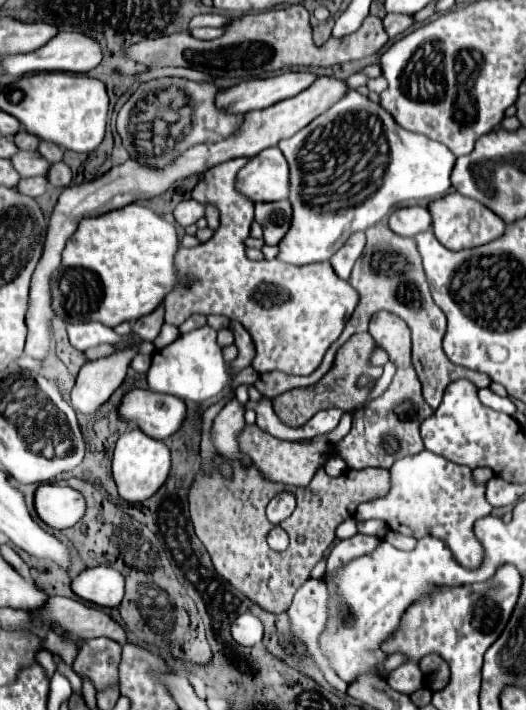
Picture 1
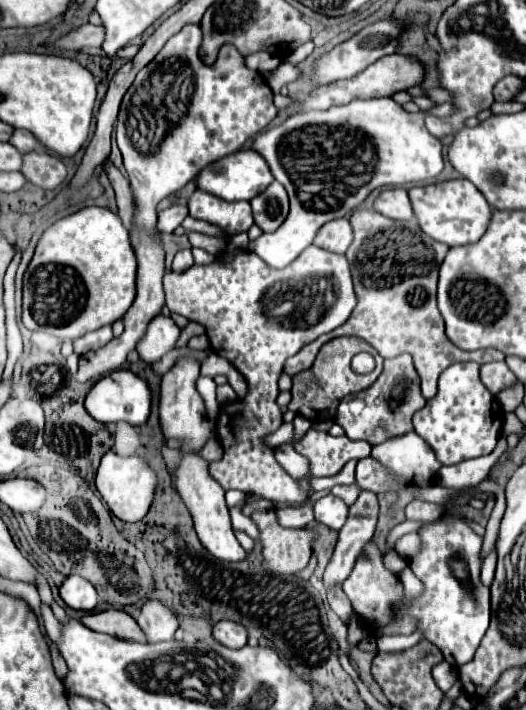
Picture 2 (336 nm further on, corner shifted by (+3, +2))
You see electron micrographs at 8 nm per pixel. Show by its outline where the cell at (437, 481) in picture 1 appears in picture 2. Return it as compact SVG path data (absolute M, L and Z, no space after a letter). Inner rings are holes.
M414 430L372 446L372 456L392 468L402 482L412 484L436 480L436 474L442 468L432 448Z

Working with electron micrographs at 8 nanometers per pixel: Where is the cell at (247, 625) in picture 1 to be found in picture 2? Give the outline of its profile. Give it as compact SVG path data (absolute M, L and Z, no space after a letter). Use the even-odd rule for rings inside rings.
M220 620L212 628L212 636L226 648L242 648L246 646L246 628L232 620Z

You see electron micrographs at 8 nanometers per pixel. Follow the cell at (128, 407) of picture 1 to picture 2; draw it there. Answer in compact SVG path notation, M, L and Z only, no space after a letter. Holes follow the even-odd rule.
M120 368L120 370L110 372L108 376L102 376L92 386L92 390L86 394L84 406L94 420L100 420L104 424L120 422L120 420L128 424L142 424L148 420L148 414L150 414L150 390L142 378L138 378L130 370Z

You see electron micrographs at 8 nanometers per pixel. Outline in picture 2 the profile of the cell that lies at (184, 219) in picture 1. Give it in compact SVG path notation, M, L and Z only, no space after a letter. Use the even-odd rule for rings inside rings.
M170 206L162 212L158 212L158 230L160 232L174 232L174 228L180 226L180 222L188 216L186 206Z

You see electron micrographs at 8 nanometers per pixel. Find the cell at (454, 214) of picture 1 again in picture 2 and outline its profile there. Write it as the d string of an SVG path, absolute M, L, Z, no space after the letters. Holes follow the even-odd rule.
M466 178L444 180L428 186L414 186L408 190L408 196L412 200L414 216L418 218L418 224L424 230L424 234L450 246L464 246L478 242L486 232L492 216L492 210L484 194Z

